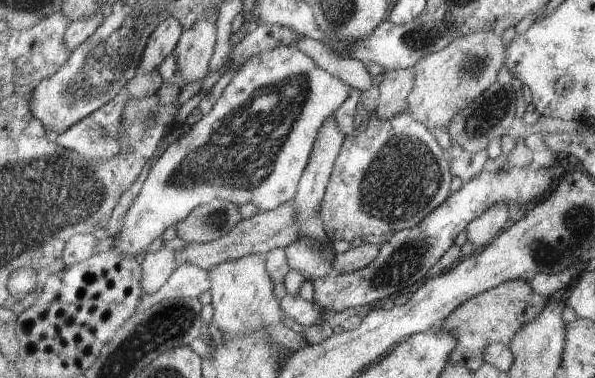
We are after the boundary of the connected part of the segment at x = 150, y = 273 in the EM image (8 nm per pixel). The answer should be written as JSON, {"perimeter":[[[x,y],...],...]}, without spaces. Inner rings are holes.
{"perimeter":[[[161,246],[155,253],[142,256],[141,265],[144,269],[142,289],[146,294],[154,294],[162,289],[178,268],[178,253]]]}

